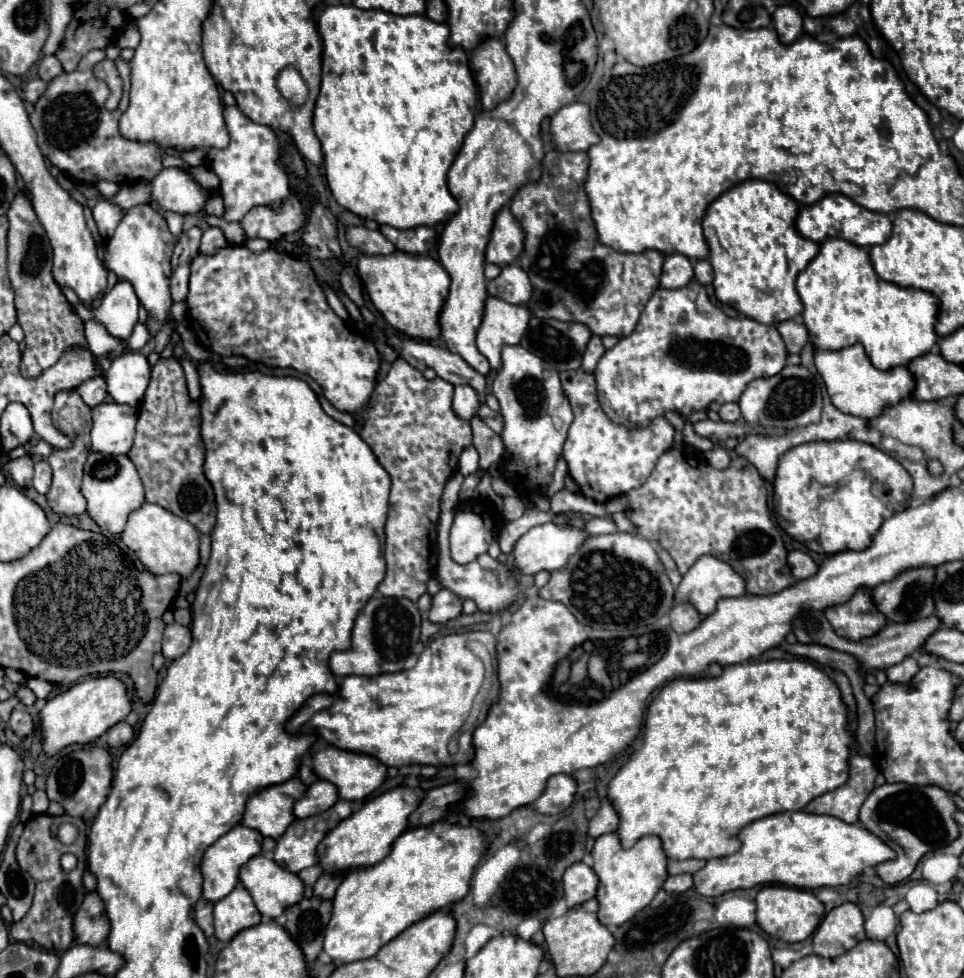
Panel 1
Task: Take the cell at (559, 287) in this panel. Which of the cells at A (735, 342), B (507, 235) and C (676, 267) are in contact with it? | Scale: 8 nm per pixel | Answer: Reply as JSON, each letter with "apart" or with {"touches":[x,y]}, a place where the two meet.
{"A":{"touches":[641,313]},"B":{"touches":[522,230]},"C":{"touches":[661,270]}}

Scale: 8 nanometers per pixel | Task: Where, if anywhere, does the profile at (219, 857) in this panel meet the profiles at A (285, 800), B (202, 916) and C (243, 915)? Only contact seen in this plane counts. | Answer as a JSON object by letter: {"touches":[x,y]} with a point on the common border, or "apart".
{"A":{"touches":[253,829]},"B":{"touches":[207,899]},"C":{"touches":[226,895]}}

